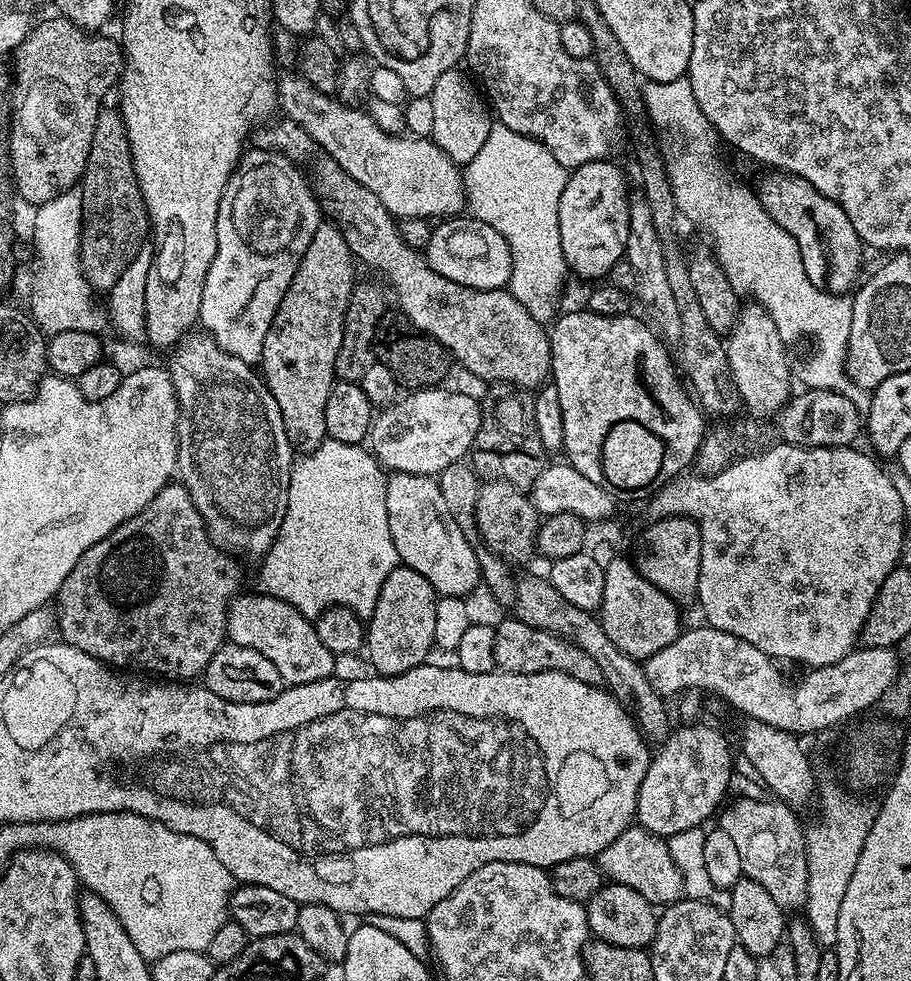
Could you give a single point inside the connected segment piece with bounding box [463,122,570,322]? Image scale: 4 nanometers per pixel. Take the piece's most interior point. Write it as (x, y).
(514, 184)

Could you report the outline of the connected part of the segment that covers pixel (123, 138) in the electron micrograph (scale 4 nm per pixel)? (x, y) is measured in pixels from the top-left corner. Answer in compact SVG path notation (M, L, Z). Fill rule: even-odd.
M103 107L95 122L94 140L86 170L81 176L83 218L80 233L80 264L93 291L109 293L141 250L151 233L151 217L133 170L132 150L124 117L115 107Z

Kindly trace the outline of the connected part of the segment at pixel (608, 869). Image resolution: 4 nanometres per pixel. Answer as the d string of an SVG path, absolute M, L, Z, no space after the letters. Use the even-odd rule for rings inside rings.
M630 826L610 846L601 850L598 863L600 871L611 883L630 886L642 894L653 906L667 906L685 895L684 878L671 857L667 839L647 832L645 828Z

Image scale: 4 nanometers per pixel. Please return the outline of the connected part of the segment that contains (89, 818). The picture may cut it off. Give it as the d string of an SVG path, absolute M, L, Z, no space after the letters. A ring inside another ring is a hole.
M125 811L89 812L87 816L75 816L72 820L57 820L53 823L53 828L55 851L72 863L72 868L85 889L98 893L106 901L112 913L122 922L130 942L134 942L138 954L142 954L145 960L155 962L168 954L173 954L175 951L204 952L213 947L213 941L219 932L219 928L225 924L226 917L230 912L234 878L230 874L230 870L226 870L226 866L222 866L222 862L218 862L218 854L214 854L214 850L206 842L202 842L190 834L182 834L157 820Z

